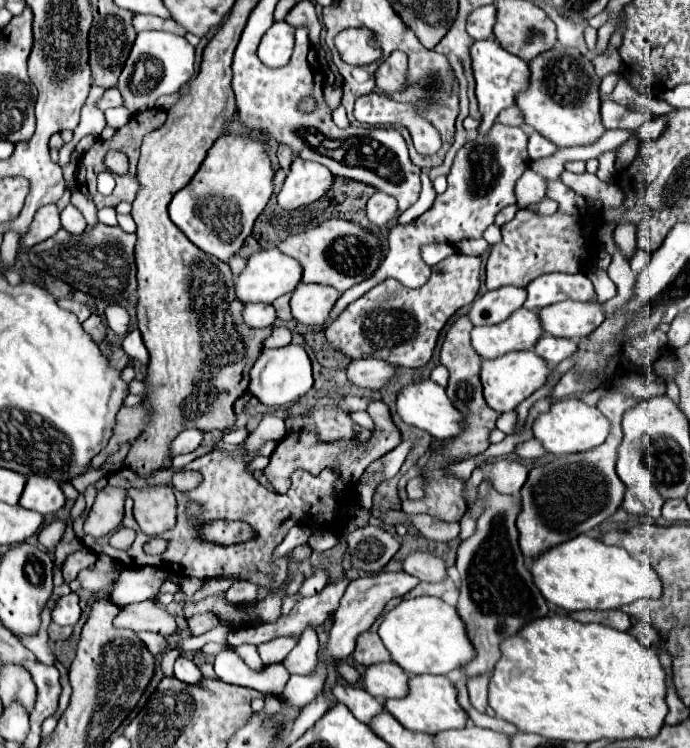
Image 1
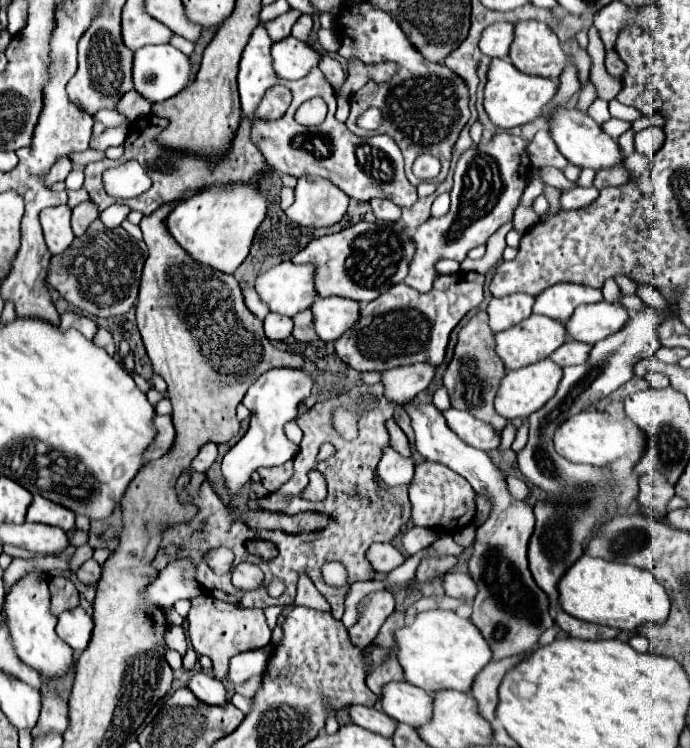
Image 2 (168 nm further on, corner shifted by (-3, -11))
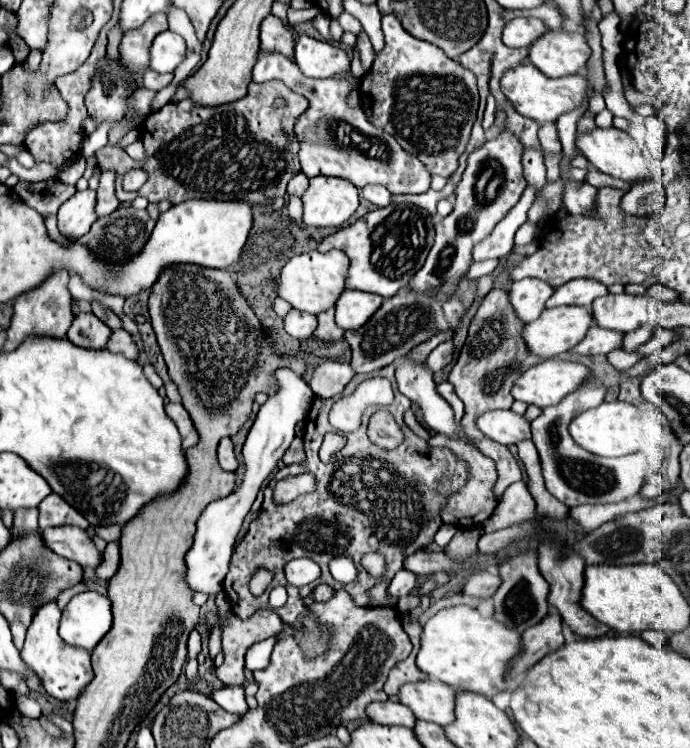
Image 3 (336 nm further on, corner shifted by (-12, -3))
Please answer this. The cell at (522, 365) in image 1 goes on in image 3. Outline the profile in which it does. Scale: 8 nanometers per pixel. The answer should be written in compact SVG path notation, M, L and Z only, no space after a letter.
M548 359L530 367L516 379L512 397L536 407L556 405L562 397L578 389L586 381L588 373L590 369L576 361Z

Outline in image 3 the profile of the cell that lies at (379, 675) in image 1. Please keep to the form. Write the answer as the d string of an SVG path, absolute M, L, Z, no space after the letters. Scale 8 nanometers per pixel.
M424 679L420 683L408 683L400 687L398 701L408 705L416 719L432 721L444 727L454 721L454 695L456 691L450 685Z

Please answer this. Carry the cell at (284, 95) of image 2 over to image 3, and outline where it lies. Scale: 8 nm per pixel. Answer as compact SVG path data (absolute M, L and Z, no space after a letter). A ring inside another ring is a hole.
M266 81L266 83L250 83L248 95L240 101L228 103L224 107L194 107L192 101L172 101L164 105L160 111L150 113L150 117L144 121L144 129L140 135L140 141L146 149L146 159L136 163L124 151L118 147L102 147L96 151L98 169L112 169L116 173L116 197L120 203L130 203L134 199L134 193L122 191L122 175L126 167L154 167L154 177L150 177L150 183L142 185L138 195L146 197L150 203L158 203L168 199L172 205L188 201L188 199L218 199L218 201L248 201L248 203L266 203L270 201L274 209L284 205L284 193L286 185L292 175L300 171L298 163L298 141L294 139L292 127L300 113L304 113L308 107L308 101L294 93L286 83L280 81ZM276 99L284 99L284 107L276 107Z

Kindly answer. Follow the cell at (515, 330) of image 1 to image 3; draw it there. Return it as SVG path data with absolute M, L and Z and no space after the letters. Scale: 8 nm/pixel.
M554 307L544 309L536 321L524 325L522 337L532 355L550 359L582 341L590 325L592 315L586 307Z

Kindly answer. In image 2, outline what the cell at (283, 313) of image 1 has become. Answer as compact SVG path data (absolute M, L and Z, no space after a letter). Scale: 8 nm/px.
M303 311L299 315L293 317L295 321L295 329L293 329L293 337L301 343L313 343L313 341L319 341L319 335L315 333L315 327L313 327L313 313L311 311Z

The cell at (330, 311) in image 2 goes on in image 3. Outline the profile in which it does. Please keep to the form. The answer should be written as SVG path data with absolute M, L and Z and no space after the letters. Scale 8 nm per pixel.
M344 289L336 301L336 325L346 329L360 329L372 313L382 305L382 297L356 289Z

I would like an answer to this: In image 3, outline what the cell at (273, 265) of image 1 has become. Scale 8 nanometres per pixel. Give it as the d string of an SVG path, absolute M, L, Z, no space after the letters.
M332 249L328 253L310 251L310 253L296 255L280 271L278 297L288 301L294 309L318 315L330 309L340 297L340 291L344 291L346 271L348 271L348 257L338 249Z

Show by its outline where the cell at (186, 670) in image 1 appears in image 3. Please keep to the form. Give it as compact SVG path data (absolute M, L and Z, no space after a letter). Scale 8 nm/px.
M220 685L212 689L210 697L226 711L238 713L240 717L248 711L248 705L244 701L244 689L240 685Z

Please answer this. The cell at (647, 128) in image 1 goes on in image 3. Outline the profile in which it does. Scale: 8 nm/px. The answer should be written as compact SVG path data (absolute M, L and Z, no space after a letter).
M644 179L632 183L630 191L622 197L622 209L630 215L652 215L664 207L666 195L664 187L658 181Z

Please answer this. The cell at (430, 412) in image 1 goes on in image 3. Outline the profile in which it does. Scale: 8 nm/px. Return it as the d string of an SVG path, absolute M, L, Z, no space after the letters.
M486 411L476 419L476 427L502 445L530 439L530 423L514 411Z

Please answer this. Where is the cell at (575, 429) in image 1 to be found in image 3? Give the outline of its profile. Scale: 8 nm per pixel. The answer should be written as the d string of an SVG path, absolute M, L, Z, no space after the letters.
M604 401L602 405L580 413L570 423L570 435L580 447L600 457L622 457L634 453L644 455L660 443L660 435L664 435L664 425L650 411L642 411L624 401Z

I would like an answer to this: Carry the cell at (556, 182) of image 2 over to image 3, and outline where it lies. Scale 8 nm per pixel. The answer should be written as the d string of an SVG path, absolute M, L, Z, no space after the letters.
M554 123L542 125L540 131L538 131L538 137L540 137L540 145L544 149L544 155L554 155L554 153L560 153L562 151Z

